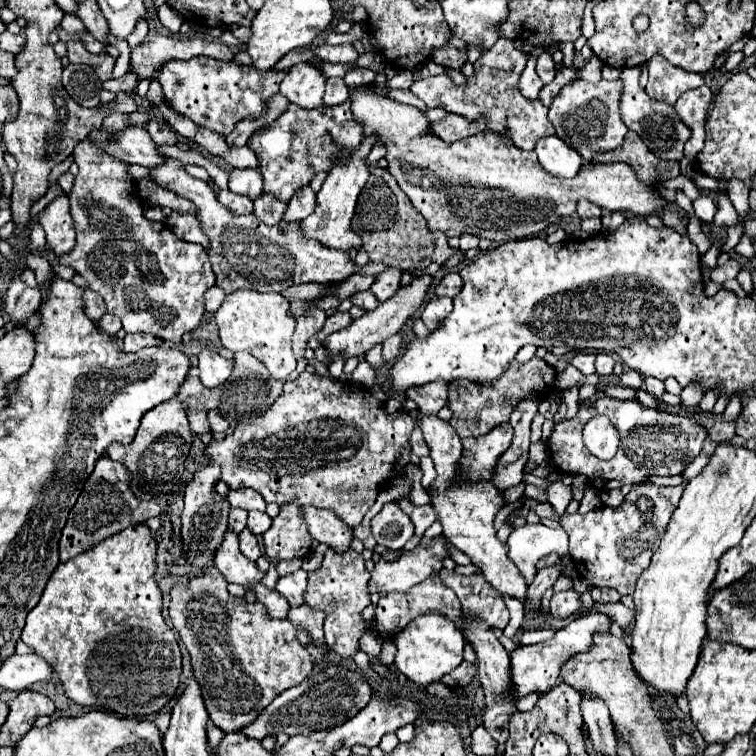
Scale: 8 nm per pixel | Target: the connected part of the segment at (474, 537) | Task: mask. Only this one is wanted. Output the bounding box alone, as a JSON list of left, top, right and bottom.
[417,413,527,603]

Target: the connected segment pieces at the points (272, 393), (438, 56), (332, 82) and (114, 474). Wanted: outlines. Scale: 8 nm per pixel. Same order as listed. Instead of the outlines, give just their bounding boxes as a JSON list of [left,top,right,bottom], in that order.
[[177,353,283,435],[431,43,467,69],[323,79,349,105],[59,457,159,563]]

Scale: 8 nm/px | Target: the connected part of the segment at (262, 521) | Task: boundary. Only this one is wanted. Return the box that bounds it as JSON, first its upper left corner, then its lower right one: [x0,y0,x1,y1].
[247,511,271,535]

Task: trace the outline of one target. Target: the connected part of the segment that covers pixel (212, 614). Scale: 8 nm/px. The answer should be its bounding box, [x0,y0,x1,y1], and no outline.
[169,565,313,733]

